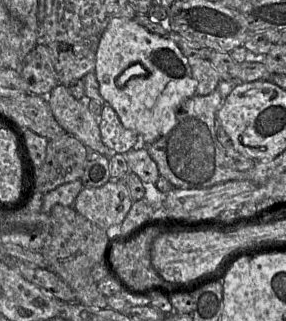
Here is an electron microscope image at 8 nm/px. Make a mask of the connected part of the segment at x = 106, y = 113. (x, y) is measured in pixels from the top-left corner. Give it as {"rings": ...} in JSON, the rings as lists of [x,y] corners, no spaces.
{"rings":[[[105,105],[99,117],[101,140],[115,154],[125,154],[138,141],[138,135],[123,126],[111,105]]]}

